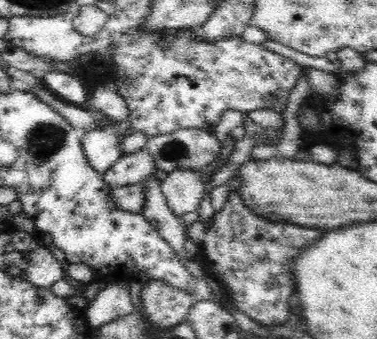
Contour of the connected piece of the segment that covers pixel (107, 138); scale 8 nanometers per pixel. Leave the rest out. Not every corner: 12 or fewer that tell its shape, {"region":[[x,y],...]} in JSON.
{"region":[[104,121],[81,141],[102,175],[122,157],[121,133]]}

